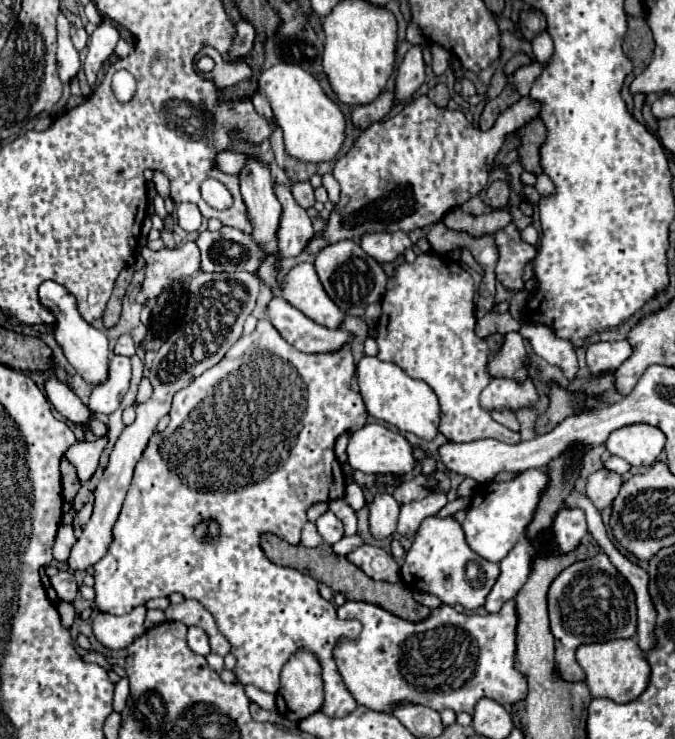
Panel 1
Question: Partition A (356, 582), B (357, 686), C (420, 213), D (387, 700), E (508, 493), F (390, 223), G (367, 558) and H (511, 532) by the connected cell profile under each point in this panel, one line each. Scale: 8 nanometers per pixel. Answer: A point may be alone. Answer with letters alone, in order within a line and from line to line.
A
B D
C F
E H
G

